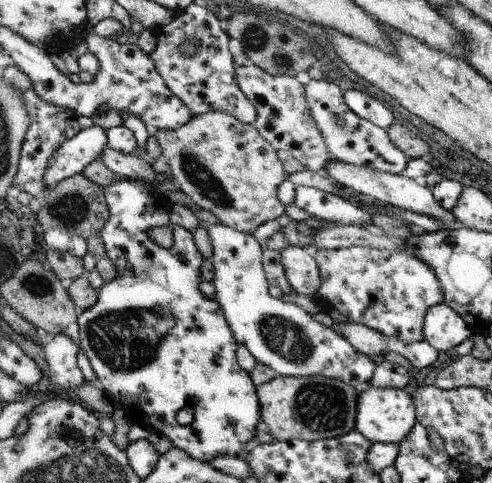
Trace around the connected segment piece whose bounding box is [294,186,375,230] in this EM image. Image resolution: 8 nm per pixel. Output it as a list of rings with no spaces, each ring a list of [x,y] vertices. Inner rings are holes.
[[[297,186],[294,204],[310,212],[312,217],[336,225],[354,225],[361,229],[373,229],[373,215],[355,205],[353,201],[324,192],[314,187]]]

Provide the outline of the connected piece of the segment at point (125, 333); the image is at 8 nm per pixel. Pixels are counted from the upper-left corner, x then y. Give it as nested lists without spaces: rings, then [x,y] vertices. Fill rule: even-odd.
[[[117,178],[116,182],[112,182],[110,186],[106,186],[105,199],[108,201],[109,207],[109,222],[105,224],[104,230],[100,232],[103,244],[106,251],[106,256],[116,266],[117,276],[108,283],[103,283],[99,288],[98,302],[92,308],[82,311],[78,319],[80,349],[84,351],[90,364],[98,378],[102,389],[111,399],[114,408],[122,408],[130,416],[135,423],[141,424],[144,428],[149,428],[154,433],[161,433],[172,442],[174,447],[184,450],[189,453],[191,457],[202,462],[209,462],[217,457],[233,457],[238,454],[244,444],[254,436],[256,430],[256,422],[262,420],[261,414],[261,400],[257,394],[257,387],[252,384],[250,376],[242,370],[241,364],[237,360],[238,342],[235,337],[229,320],[225,316],[224,310],[218,302],[214,302],[210,298],[206,298],[200,291],[199,284],[202,283],[203,277],[201,274],[201,264],[204,262],[204,254],[197,248],[193,233],[186,230],[180,225],[174,225],[173,235],[174,244],[170,248],[159,246],[150,238],[148,232],[156,226],[170,225],[170,218],[168,217],[169,210],[164,206],[159,205],[158,201],[153,197],[151,192],[148,192],[148,183],[142,180],[130,180],[126,178]],[[156,316],[164,316],[170,318],[170,329],[166,332],[160,330],[160,326],[156,324]],[[180,410],[192,412],[194,416],[192,423],[187,426],[182,426],[178,423],[178,412]]]

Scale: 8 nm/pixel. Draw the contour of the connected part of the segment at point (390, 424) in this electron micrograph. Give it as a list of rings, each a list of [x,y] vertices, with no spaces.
[[[370,385],[367,390],[361,392],[358,399],[355,429],[373,443],[399,444],[415,427],[415,404],[414,398],[410,398],[408,392],[404,390],[378,388]]]

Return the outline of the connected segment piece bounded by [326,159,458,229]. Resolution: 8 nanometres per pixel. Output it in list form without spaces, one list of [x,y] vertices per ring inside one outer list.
[[[330,160],[326,172],[336,180],[340,187],[349,188],[354,193],[365,195],[366,197],[374,198],[379,202],[390,204],[394,208],[400,210],[410,210],[416,214],[426,214],[432,216],[438,222],[444,222],[446,229],[457,228],[458,220],[452,212],[446,212],[440,206],[430,188],[424,188],[417,184],[412,178],[408,178],[404,173],[402,174],[388,174],[388,172],[378,172],[374,168],[368,166],[356,166],[356,164],[346,164],[342,160]]]

